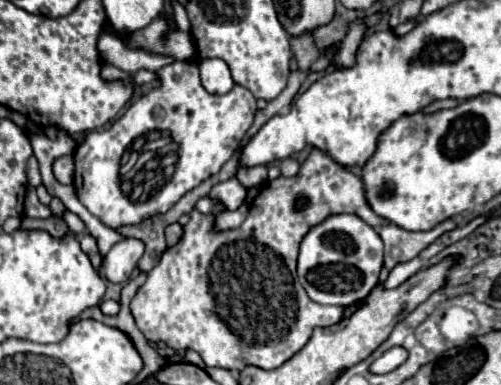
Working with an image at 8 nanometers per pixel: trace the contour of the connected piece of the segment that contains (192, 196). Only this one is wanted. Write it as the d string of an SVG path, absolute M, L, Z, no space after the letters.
M235 152L235 156L233 156L227 164L223 164L223 168L221 168L217 174L213 174L209 180L201 182L197 188L189 190L189 192L187 192L177 204L173 204L165 214L155 214L155 216L151 216L151 218L145 218L145 220L139 222L139 224L119 226L119 228L117 228L117 232L119 232L121 236L133 236L133 238L139 238L139 240L145 242L145 256L139 260L139 270L141 270L141 272L151 272L153 266L161 260L161 254L167 250L165 234L163 234L165 226L177 222L177 218L179 218L181 214L191 212L193 206L195 206L195 202L197 202L199 198L207 196L209 190L211 190L215 184L233 178L235 172L237 172L237 168L239 168L239 164L237 164L237 152Z

